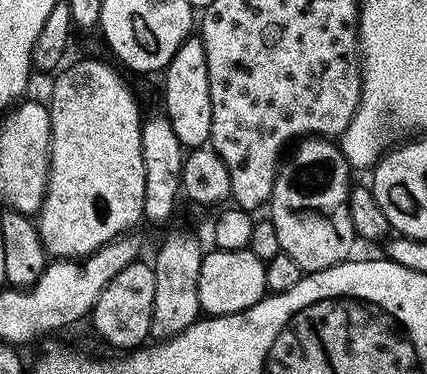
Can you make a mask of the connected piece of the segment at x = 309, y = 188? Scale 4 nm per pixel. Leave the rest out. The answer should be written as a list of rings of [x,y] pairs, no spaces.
[[[319,136],[301,138],[292,145],[292,148],[293,153],[290,156],[288,153],[280,161],[273,192],[269,195],[267,216],[275,226],[275,234],[279,234],[282,253],[290,256],[300,269],[308,274],[329,269],[354,255],[355,235],[348,212],[351,169],[340,147],[332,139]]]

